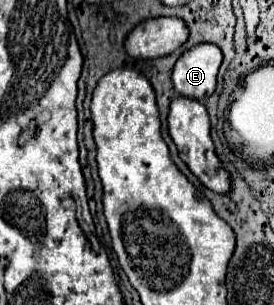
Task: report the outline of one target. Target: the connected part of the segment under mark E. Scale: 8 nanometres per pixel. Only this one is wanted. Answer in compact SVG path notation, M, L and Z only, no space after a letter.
M198 43L176 61L172 83L178 95L206 99L216 89L216 75L222 65L222 51L212 43Z

